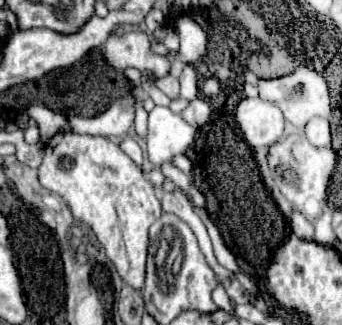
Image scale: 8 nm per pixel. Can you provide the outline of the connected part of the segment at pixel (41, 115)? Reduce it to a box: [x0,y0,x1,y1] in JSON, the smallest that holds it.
[32,105,68,143]

